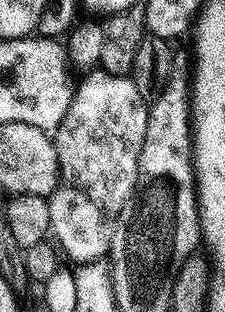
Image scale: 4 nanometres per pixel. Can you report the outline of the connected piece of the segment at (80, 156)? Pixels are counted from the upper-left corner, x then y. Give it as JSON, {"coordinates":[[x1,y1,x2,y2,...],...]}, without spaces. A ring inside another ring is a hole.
{"coordinates":[[102,69,92,70,84,75,87,76,84,77,83,84,78,84,75,99,65,113,61,125,53,132,61,182,47,199,50,234,58,250,66,258,68,255,75,265,102,260,110,252,117,217,135,192,149,110,148,100,143,99,141,93,137,93,137,85,128,76,110,75]]}

